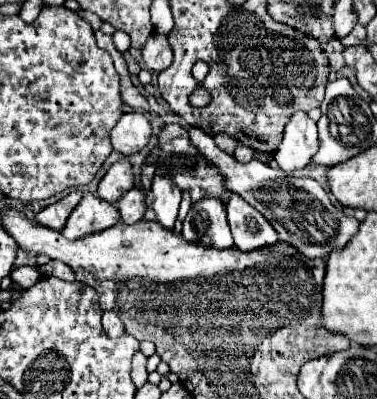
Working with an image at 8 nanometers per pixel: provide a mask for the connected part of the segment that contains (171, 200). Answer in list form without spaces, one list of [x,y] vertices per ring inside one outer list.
[[[157,173],[151,185],[151,191],[155,193],[153,211],[157,213],[157,223],[161,223],[167,229],[173,229],[173,223],[179,211],[179,203],[181,203],[179,187],[167,175]]]

